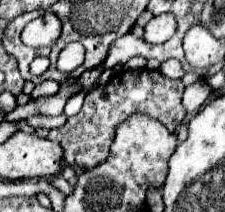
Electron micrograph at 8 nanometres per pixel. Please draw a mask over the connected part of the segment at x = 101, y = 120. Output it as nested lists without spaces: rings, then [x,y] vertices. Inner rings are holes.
[[[150,69],[122,71],[120,75],[114,75],[106,85],[100,85],[92,93],[88,93],[80,113],[68,117],[68,121],[62,127],[50,129],[48,137],[52,141],[62,143],[66,165],[92,169],[110,157],[110,145],[114,143],[116,127],[130,119],[134,113],[158,119],[170,133],[174,133],[176,127],[186,117],[186,111],[182,107],[182,93],[184,93],[182,81],[172,81],[160,71]]]

